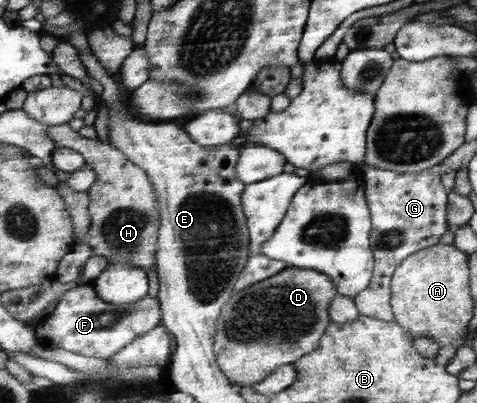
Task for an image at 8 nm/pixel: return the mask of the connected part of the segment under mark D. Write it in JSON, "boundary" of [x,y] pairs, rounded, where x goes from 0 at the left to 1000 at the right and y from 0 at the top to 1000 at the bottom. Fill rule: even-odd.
{"boundary":[[[606,660],[491,727],[455,797],[453,888],[463,918],[495,960],[530,960],[589,908],[656,876],[696,804],[694,757],[711,730],[690,682]]]}

